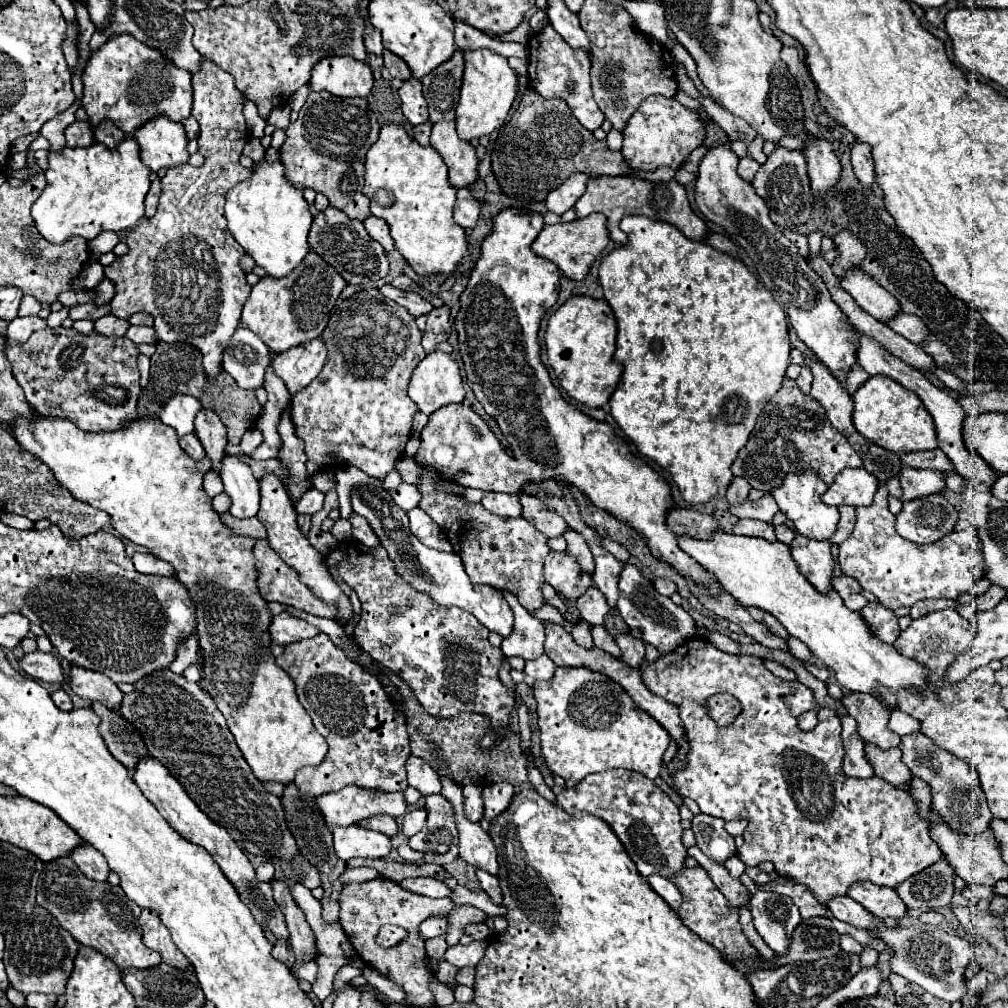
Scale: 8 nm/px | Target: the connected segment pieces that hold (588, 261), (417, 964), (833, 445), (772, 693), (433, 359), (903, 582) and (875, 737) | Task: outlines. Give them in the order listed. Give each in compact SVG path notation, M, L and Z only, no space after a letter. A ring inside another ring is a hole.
M589 214L587 218L577 218L573 222L559 222L553 226L543 226L539 236L531 244L531 250L537 256L551 260L561 270L563 276L567 276L571 280L583 280L587 276L591 264L599 258L599 254L603 252L603 248L609 242L605 224L607 224L607 220L603 214Z
M375 878L369 882L349 882L343 886L339 894L339 906L341 906L341 916L339 922L353 944L355 952L361 956L361 960L367 966L377 968L381 974L385 974L389 980L401 984L407 992L407 1004L413 1006L427 1006L433 1002L433 994L429 990L429 978L431 972L425 968L427 962L427 952L425 952L425 942L417 936L419 924L433 914L449 914L455 904L451 898L441 898L441 900L431 900L423 898L419 894L411 894L409 890L401 888L397 882L389 878ZM383 924L399 924L405 930L409 930L409 936L395 948L381 948L375 942L375 936Z
M785 378L779 392L759 414L749 442L739 450L739 456L733 462L731 470L735 476L745 478L753 488L769 494L771 490L781 486L785 474L789 472L803 472L811 468L829 486L835 474L839 474L843 468L859 466L863 466L861 458L849 446L849 442L831 426L823 406L811 396L803 394L793 380Z
M693 638L651 664L643 662L641 678L653 694L679 704L679 714L689 738L689 762L685 770L673 776L675 790L695 800L703 814L723 820L747 820L743 832L745 842L737 848L737 856L745 866L757 866L769 860L781 878L807 886L815 900L825 906L829 898L845 896L851 884L859 880L895 888L941 860L941 850L929 836L929 822L917 816L909 792L881 778L857 780L845 776L841 768L845 748L841 742L839 716L829 708L817 708L815 696L807 686L773 676L761 658L733 656L717 650L707 638ZM717 692L733 694L743 708L727 728L717 728L703 706L705 700ZM807 710L817 710L819 724L811 732L801 732L797 728L797 716Z
M427 354L411 376L409 398L427 416L431 416L445 404L463 402L463 396L465 390L461 382L461 372L451 354Z
M887 486L877 488L871 506L857 508L855 528L851 536L839 544L839 564L845 576L855 578L863 590L873 592L877 600L891 610L897 606L913 606L925 598L957 600L959 594L971 590L975 580L985 576L981 540L973 526L963 532L951 532L925 546L901 538L895 530L895 516L887 508Z
M859 692L843 694L841 702L847 708L849 716L857 720L857 732L863 740L873 742L883 750L899 746L901 738L887 728L889 710L881 702L877 702L869 694L859 694Z

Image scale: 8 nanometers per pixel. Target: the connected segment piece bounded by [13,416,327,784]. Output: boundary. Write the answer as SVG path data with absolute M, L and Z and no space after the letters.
M37 416L33 422L27 422L25 418L19 420L21 422L13 428L19 446L47 464L57 482L69 488L73 498L107 512L111 516L111 526L121 536L147 548L155 558L161 558L175 568L175 578L189 590L189 598L193 598L195 606L195 634L203 660L201 686L225 716L253 774L261 782L289 784L299 768L321 764L327 754L327 742L311 724L307 710L297 700L293 680L275 664L275 656L269 648L271 612L257 590L257 568L253 562L255 540L231 532L221 522L211 506L211 498L203 490L203 476L211 470L209 458L205 456L201 462L189 458L177 442L177 432L159 418L141 418L117 432L83 432L73 422L43 416Z

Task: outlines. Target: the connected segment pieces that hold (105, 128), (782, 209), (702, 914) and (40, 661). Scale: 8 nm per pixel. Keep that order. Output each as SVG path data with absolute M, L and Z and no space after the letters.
M101 122L99 126L95 126L93 136L97 142L105 144L109 150L115 150L115 146L125 138L125 134L121 130L117 130L117 126L113 122Z
M777 146L769 156L767 162L759 168L755 174L751 186L755 188L757 196L765 200L767 208L771 210L771 220L779 228L797 228L809 218L811 212L811 186L809 186L809 176L807 176L807 162L799 150L787 150Z
M701 866L685 868L685 870L681 870L681 874L673 874L673 878L669 878L669 880L679 888L679 892L683 896L683 902L681 902L681 906L677 910L677 916L681 918L681 922L691 932L695 932L699 938L703 938L711 946L715 946L725 956L729 956L729 954L733 954L733 958L759 956L755 946L747 940L747 936L741 930L739 908L729 906L727 898L717 890L717 886L709 878L707 870L703 870Z
M36 650L26 654L21 658L19 668L25 674L29 674L33 680L39 680L39 682L63 684L63 680L65 680L65 672L63 672L59 660L51 653Z

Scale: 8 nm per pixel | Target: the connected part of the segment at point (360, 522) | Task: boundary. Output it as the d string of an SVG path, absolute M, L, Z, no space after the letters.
M351 514L349 522L353 524L353 538L357 542L361 542L361 544L365 544L369 548L379 546L379 538L375 536L375 532L371 530L371 526L369 526L369 522L365 518L361 518L359 514Z

